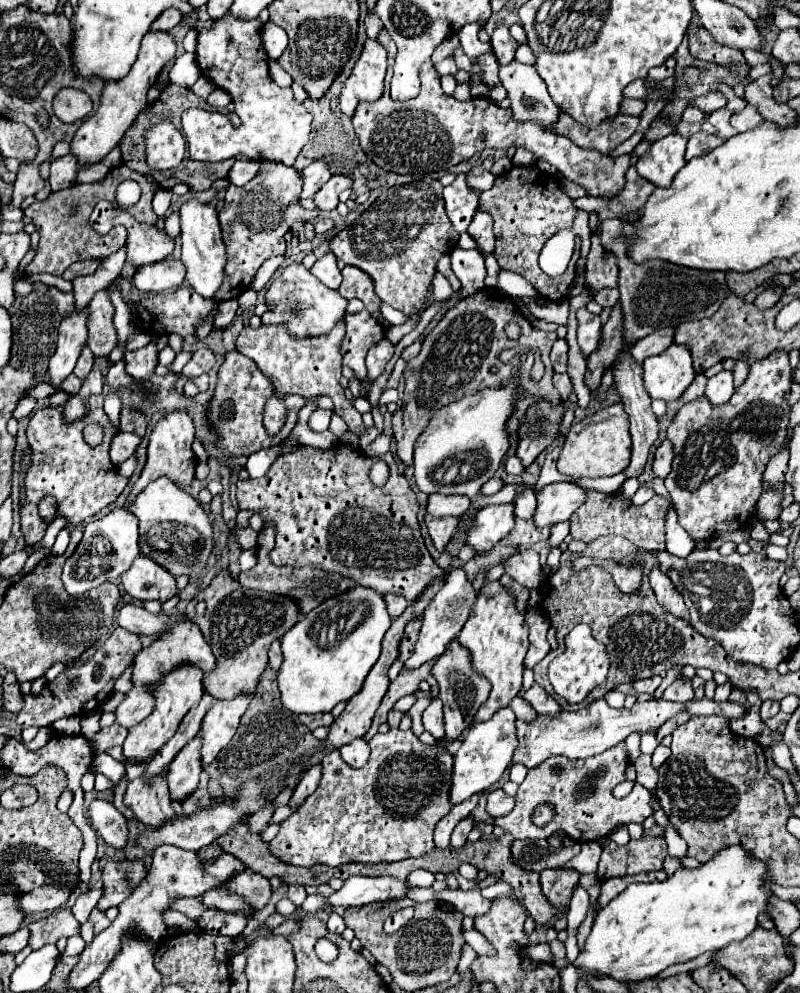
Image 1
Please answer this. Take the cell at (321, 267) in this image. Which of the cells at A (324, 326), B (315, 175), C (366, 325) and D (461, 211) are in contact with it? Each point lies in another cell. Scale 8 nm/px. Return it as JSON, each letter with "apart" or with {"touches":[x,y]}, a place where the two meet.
{"A":{"touches":[321,281]},"B":"apart","C":"apart","D":"apart"}

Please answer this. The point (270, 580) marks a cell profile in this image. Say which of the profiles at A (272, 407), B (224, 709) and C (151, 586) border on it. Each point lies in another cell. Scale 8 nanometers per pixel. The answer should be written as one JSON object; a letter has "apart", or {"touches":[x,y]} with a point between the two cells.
{"A":"apart","B":"apart","C":"apart"}

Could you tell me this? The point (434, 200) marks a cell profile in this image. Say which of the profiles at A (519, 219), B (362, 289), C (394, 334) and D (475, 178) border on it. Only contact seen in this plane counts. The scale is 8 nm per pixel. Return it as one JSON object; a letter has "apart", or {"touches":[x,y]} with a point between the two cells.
{"A":"apart","B":{"touches":[369,276]},"C":{"touches":[416,312]},"D":"apart"}

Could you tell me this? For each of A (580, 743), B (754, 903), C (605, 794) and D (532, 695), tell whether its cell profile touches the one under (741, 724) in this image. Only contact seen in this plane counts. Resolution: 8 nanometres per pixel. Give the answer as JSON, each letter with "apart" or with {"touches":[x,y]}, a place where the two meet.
{"A":{"touches":[738,718]},"B":"apart","C":"apart","D":"apart"}

